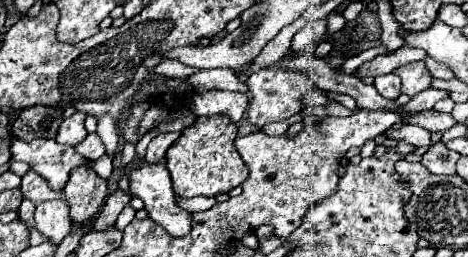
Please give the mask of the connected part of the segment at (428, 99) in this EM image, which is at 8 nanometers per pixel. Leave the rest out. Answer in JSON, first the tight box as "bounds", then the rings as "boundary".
{"bounds":[402,87,448,113],"boundary":[[[430,87],[430,89],[418,93],[416,97],[412,97],[402,109],[406,109],[406,113],[418,113],[424,109],[434,109],[434,105],[446,97],[448,97],[448,91],[440,91],[440,89]]]}

